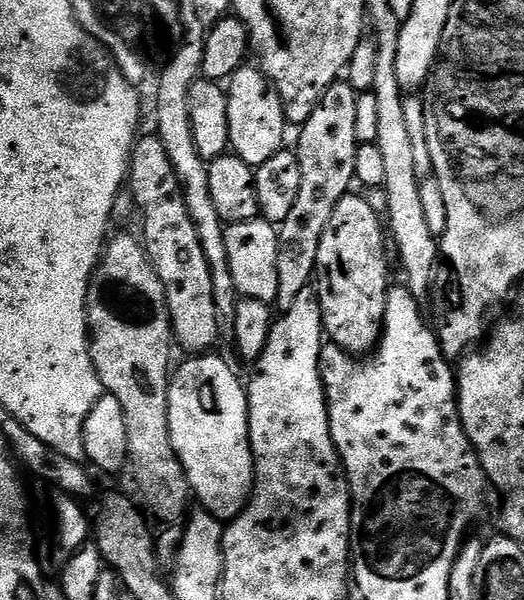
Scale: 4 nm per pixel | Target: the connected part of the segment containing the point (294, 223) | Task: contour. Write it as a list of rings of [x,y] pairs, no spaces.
[[[336,82],[329,86],[321,98],[317,110],[298,129],[299,148],[297,155],[301,166],[301,194],[285,222],[279,229],[279,257],[277,258],[277,286],[279,293],[275,299],[280,313],[293,306],[293,298],[301,294],[313,280],[317,250],[321,250],[321,234],[333,218],[333,210],[343,196],[352,191],[355,180],[355,163],[359,144],[355,139],[357,129],[357,93],[350,84]]]

